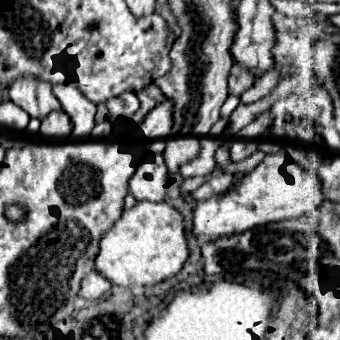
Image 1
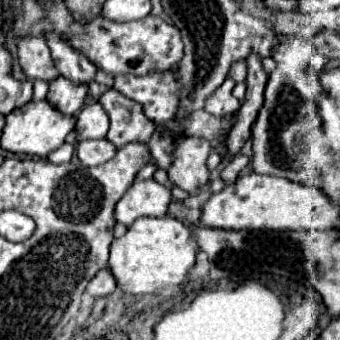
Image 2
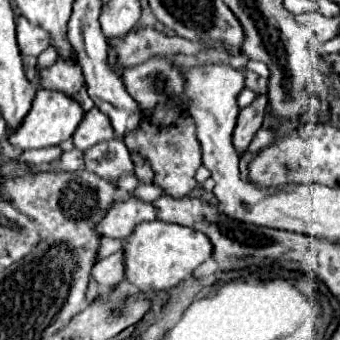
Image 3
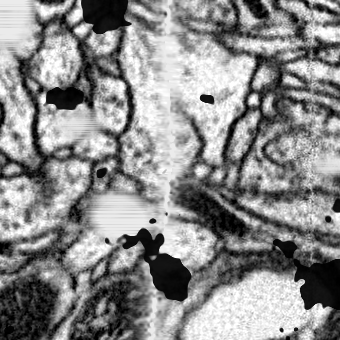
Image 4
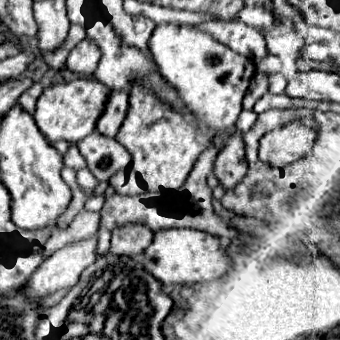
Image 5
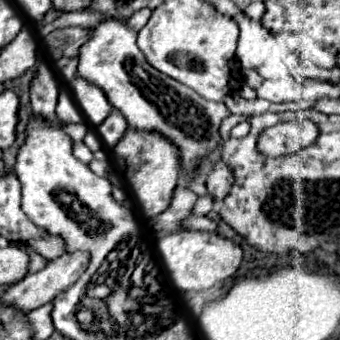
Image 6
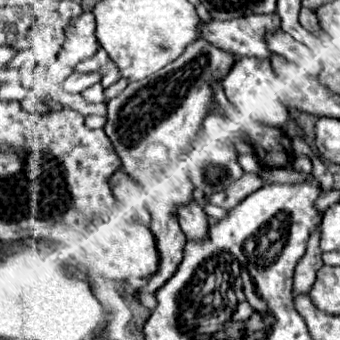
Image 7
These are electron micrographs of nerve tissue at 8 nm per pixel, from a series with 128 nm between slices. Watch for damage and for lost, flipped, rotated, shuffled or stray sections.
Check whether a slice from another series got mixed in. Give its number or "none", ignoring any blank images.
none

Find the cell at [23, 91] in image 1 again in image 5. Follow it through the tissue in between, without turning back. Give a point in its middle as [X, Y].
[15, 7]

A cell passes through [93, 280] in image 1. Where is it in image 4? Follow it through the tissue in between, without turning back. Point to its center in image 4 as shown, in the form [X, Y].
[125, 259]

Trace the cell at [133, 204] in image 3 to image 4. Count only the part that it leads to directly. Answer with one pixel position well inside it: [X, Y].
[96, 243]

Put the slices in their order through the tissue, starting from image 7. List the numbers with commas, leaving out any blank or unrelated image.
7, 6, 5, 4, 3, 2, 1

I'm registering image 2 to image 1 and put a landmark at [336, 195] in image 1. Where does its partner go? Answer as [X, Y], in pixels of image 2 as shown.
[334, 209]

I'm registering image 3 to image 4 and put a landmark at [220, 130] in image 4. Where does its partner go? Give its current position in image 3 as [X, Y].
[220, 137]

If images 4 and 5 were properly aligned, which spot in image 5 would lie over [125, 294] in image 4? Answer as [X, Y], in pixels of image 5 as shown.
[122, 291]

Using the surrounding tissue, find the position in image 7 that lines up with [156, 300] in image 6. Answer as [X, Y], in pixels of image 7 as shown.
[196, 317]

